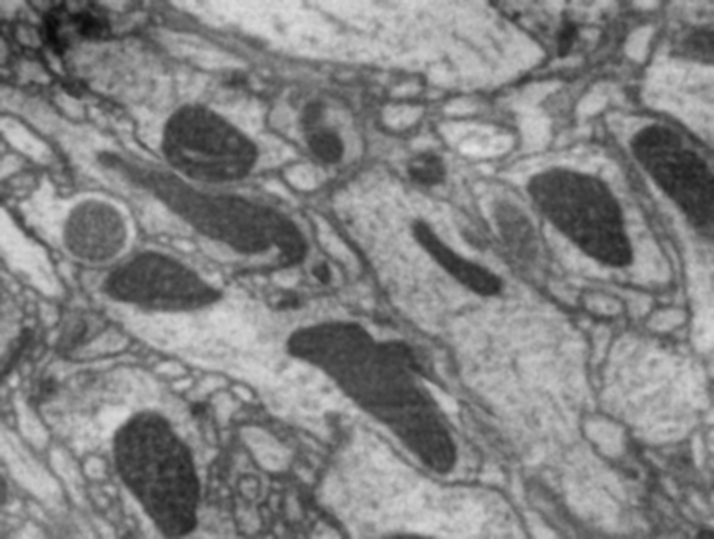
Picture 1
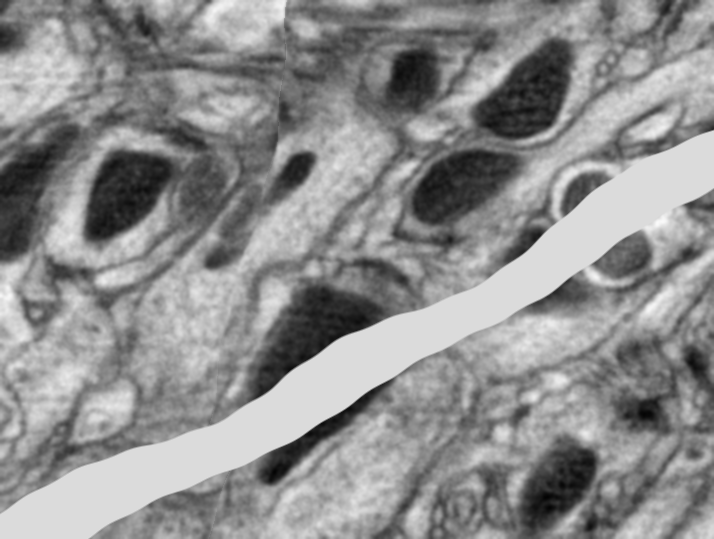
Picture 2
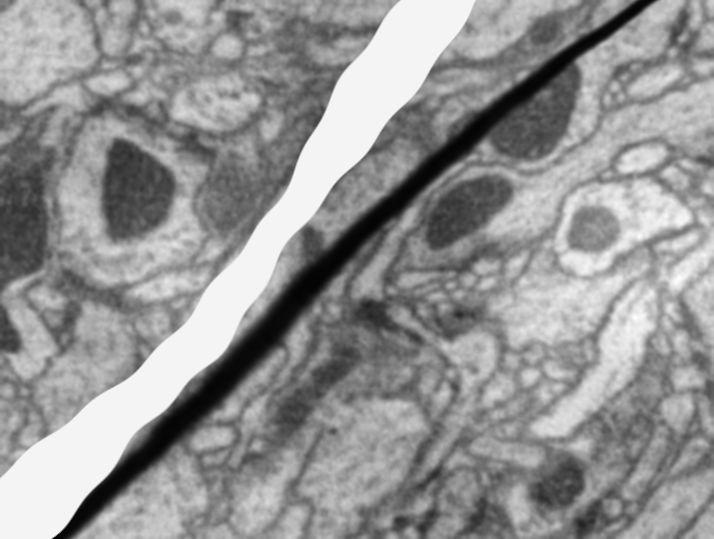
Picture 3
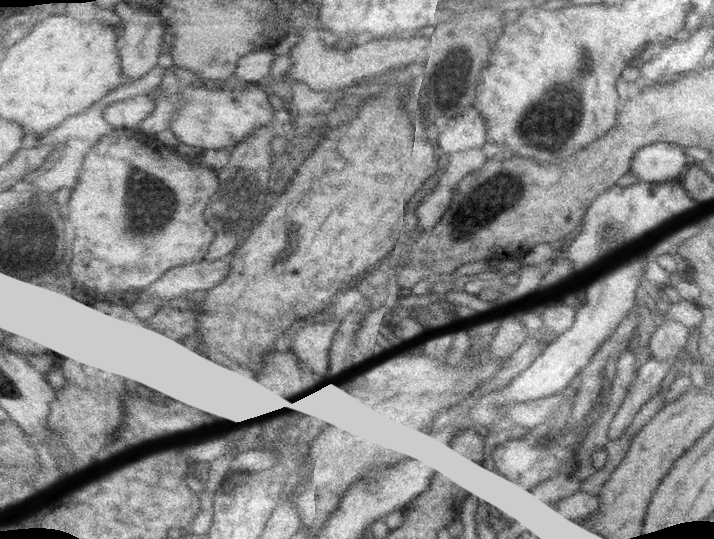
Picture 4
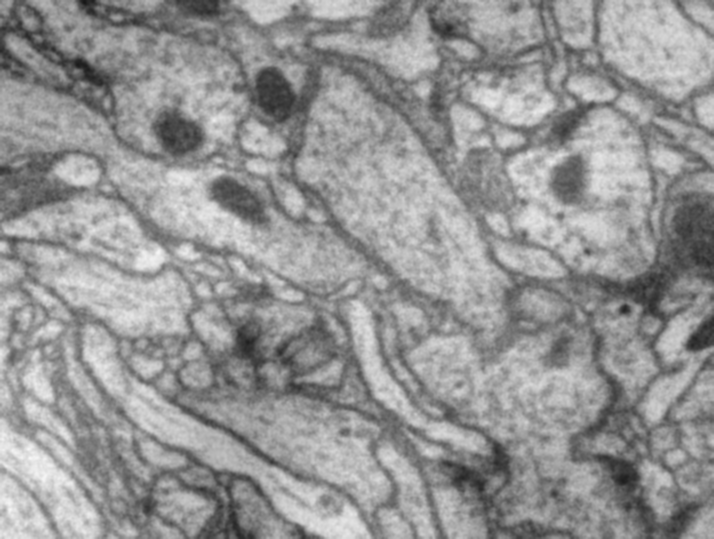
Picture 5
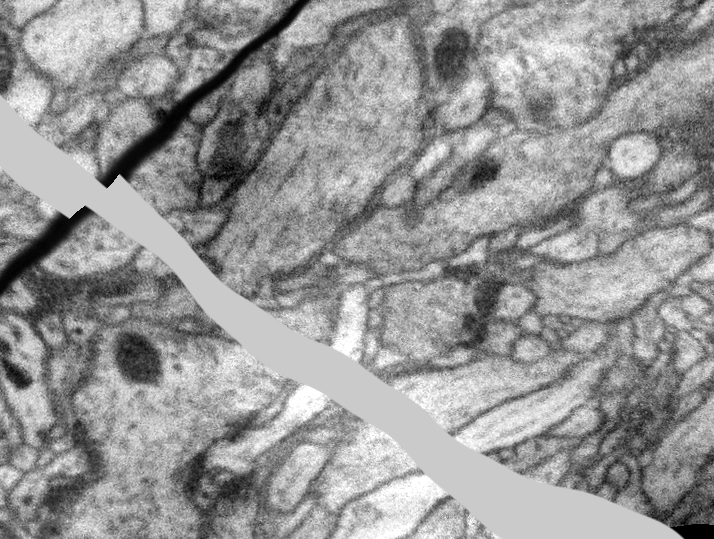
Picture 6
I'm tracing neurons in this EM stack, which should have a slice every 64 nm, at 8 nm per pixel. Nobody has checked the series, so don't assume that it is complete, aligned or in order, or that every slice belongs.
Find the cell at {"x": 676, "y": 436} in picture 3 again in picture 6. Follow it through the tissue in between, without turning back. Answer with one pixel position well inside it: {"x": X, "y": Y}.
{"x": 689, "y": 351}

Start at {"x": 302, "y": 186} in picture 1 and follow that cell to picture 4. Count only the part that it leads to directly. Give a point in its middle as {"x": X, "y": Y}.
{"x": 474, "y": 130}

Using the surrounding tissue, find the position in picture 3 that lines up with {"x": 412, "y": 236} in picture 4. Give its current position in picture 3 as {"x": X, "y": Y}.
{"x": 393, "y": 233}

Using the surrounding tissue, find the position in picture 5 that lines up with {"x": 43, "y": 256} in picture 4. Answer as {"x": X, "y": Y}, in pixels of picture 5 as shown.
{"x": 682, "y": 244}

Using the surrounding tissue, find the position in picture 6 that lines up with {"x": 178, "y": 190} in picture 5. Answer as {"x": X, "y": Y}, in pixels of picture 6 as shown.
{"x": 536, "y": 172}

